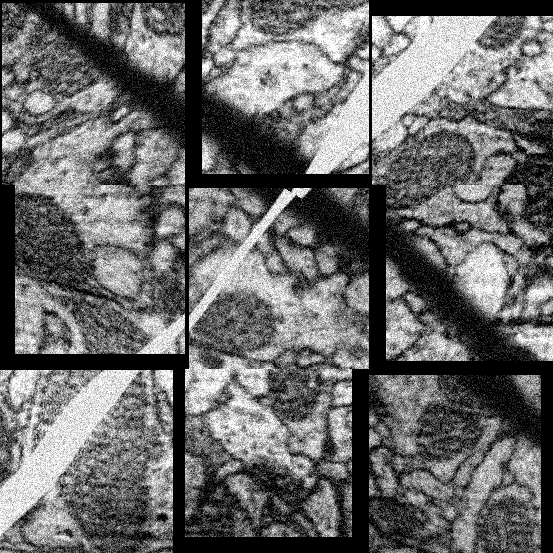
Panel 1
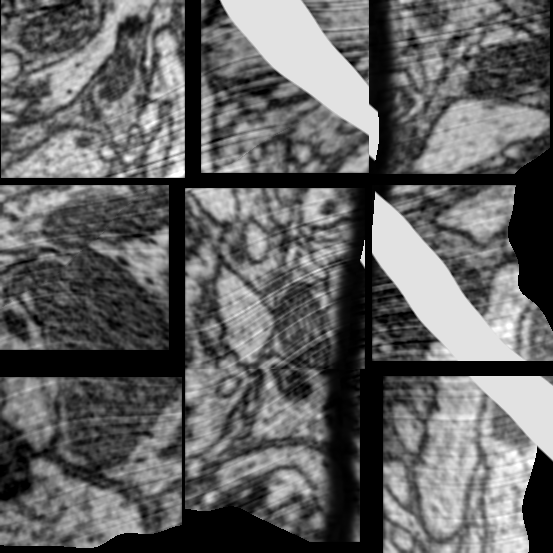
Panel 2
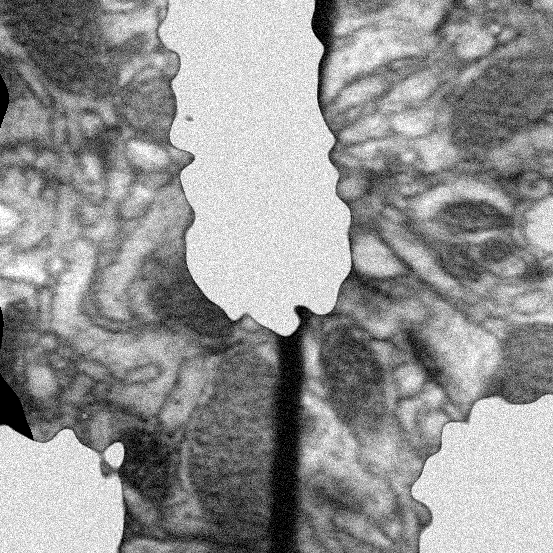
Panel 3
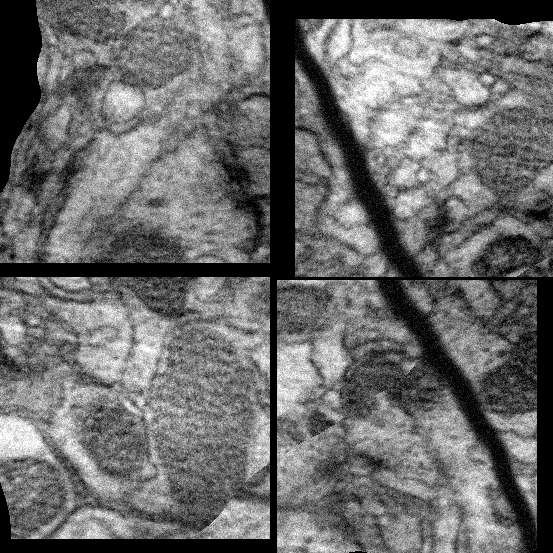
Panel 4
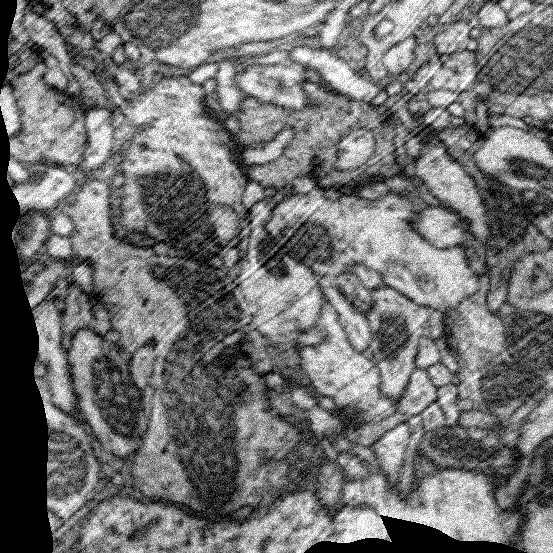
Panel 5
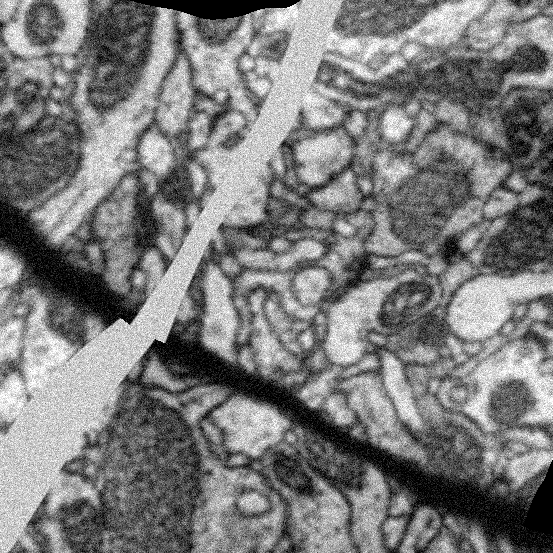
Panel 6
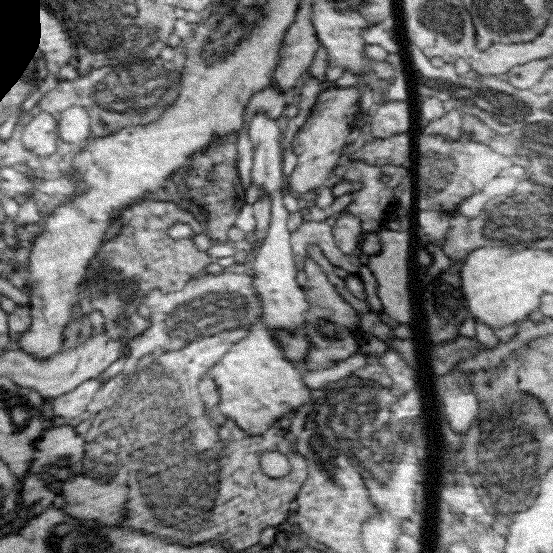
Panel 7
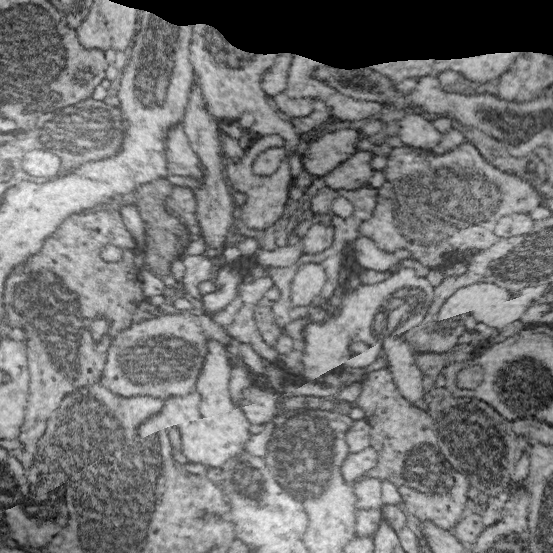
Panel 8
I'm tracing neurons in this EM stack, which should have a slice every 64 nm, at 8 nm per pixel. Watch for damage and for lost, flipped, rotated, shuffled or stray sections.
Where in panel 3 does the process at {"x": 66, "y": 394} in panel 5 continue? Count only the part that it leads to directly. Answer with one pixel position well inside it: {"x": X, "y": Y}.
{"x": 41, "y": 378}

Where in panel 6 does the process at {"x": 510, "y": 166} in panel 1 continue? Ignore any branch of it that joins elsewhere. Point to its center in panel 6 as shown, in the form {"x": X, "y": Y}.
{"x": 502, "y": 202}

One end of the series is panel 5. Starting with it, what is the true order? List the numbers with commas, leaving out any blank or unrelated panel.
5, 1, 3, 4, 8, 6, 7, 2

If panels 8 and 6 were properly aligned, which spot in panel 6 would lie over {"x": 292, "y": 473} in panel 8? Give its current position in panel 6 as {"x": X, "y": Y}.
{"x": 325, "y": 456}

